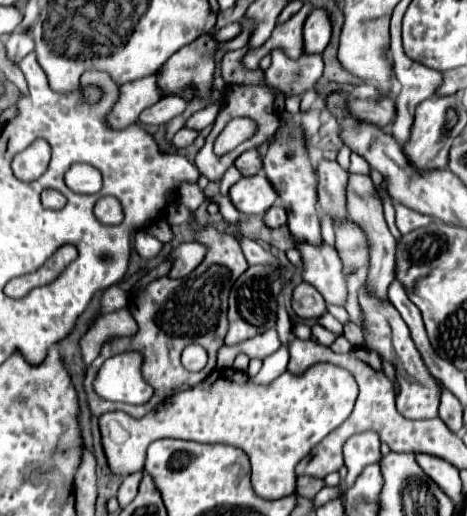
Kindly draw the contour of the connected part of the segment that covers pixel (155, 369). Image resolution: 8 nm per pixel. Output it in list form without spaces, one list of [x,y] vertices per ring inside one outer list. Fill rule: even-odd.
[[[204,228],[198,232],[198,242],[208,246],[204,262],[186,278],[160,278],[152,282],[144,292],[134,296],[130,302],[130,310],[138,322],[138,332],[130,338],[114,338],[108,344],[104,344],[100,356],[88,366],[84,390],[94,416],[102,416],[110,410],[124,410],[130,416],[144,416],[172,394],[196,386],[216,368],[216,352],[220,346],[224,346],[224,336],[228,330],[228,294],[234,282],[248,270],[248,262],[242,254],[238,240],[230,234],[220,234],[214,228]],[[192,342],[200,344],[208,352],[208,364],[200,372],[188,372],[180,364],[182,350]],[[124,350],[140,350],[144,354],[142,374],[156,392],[154,398],[144,406],[118,406],[94,394],[94,374],[98,374],[106,358],[112,358],[114,354],[120,354]]]

